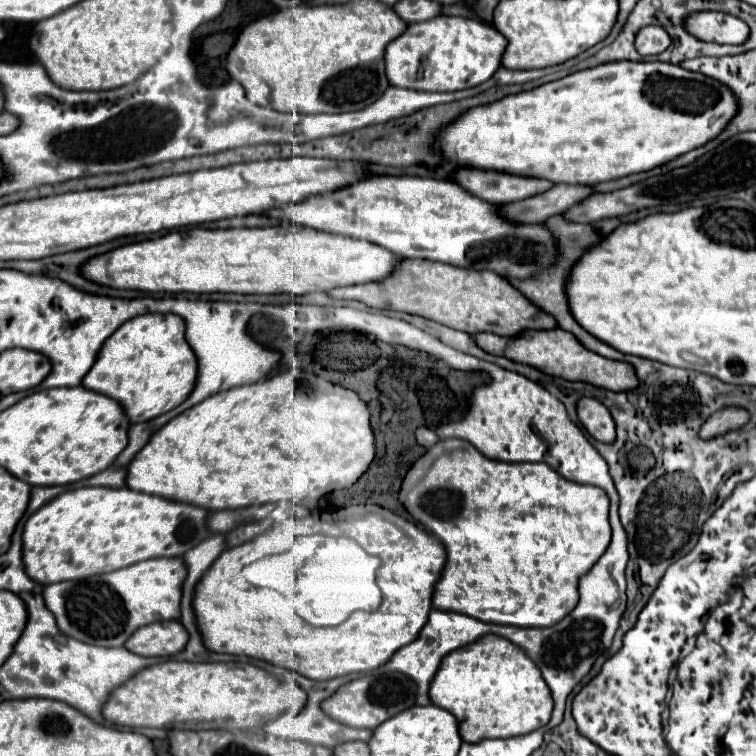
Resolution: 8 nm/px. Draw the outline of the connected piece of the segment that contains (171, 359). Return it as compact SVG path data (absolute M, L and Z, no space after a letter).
M141 314L105 340L83 386L117 400L131 422L147 422L179 406L191 394L195 378L197 358L185 340L185 320L175 314Z

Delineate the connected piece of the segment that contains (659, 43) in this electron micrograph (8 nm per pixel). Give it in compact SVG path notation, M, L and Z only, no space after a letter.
M645 26L639 30L635 38L635 48L641 56L657 56L665 52L669 44L671 44L669 34L659 26Z

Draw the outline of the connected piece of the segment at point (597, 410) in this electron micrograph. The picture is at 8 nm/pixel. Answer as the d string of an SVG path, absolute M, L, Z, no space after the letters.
M583 396L577 402L577 416L579 422L587 428L587 432L601 440L601 442L613 442L615 438L615 422L609 414L609 410L595 398Z

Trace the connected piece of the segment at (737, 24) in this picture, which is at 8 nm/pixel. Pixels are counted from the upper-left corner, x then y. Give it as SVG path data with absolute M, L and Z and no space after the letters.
M695 12L685 20L685 28L699 40L717 44L743 44L749 38L749 26L725 12Z

